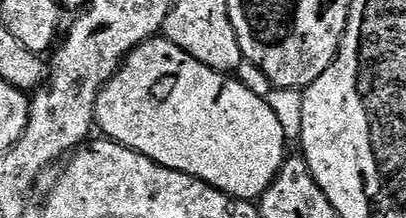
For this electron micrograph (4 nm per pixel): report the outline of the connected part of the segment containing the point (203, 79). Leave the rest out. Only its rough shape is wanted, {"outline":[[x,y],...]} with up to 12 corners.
{"outline":[[156,36],[95,124],[258,200],[288,157],[272,103]]}

